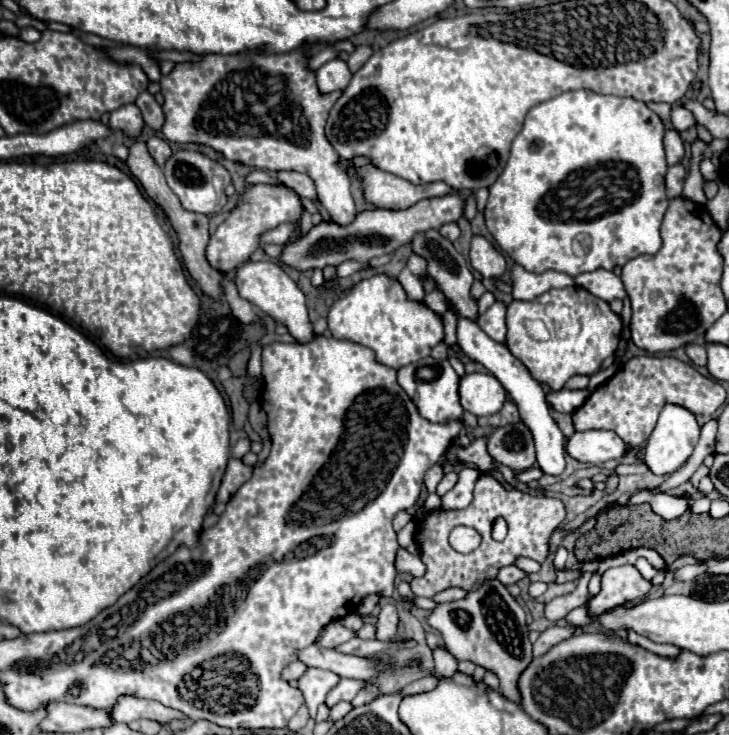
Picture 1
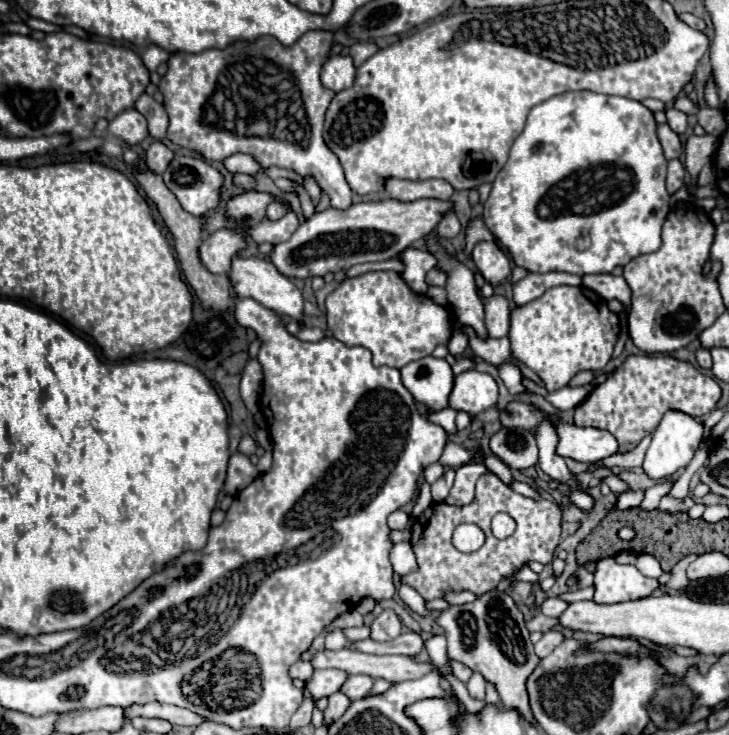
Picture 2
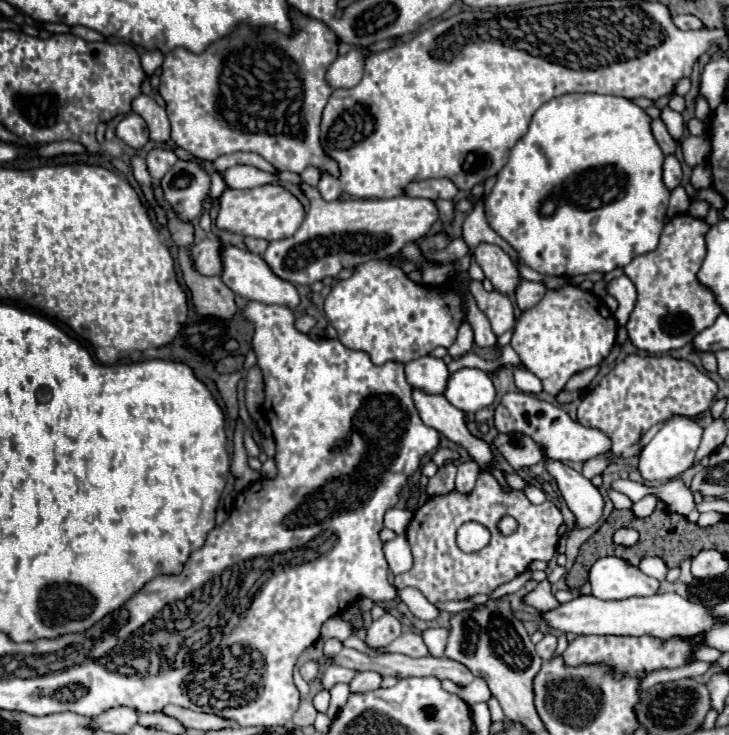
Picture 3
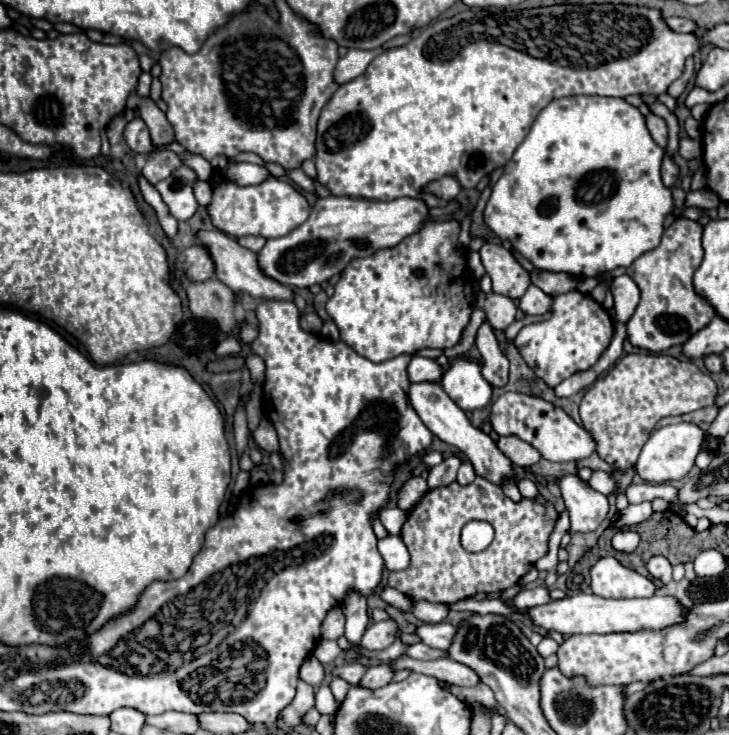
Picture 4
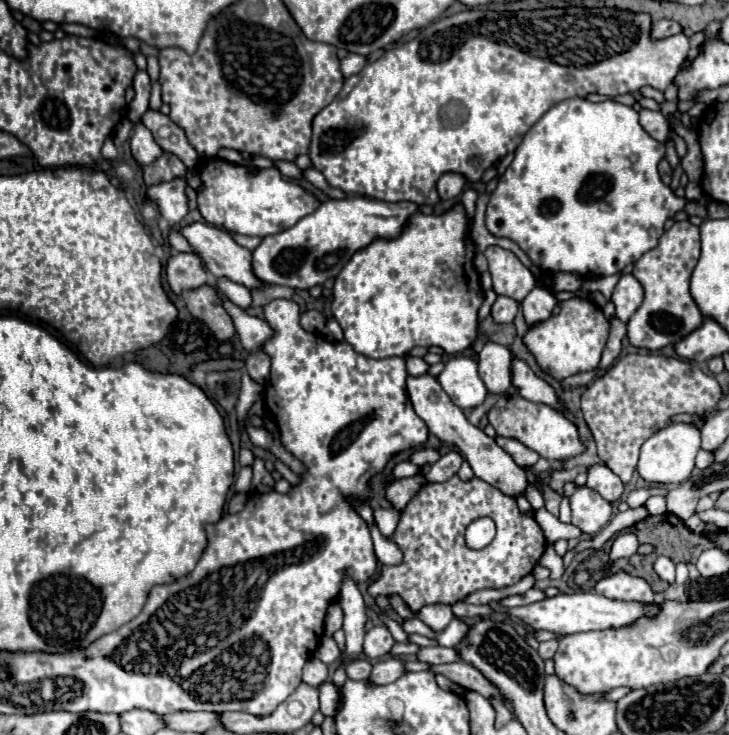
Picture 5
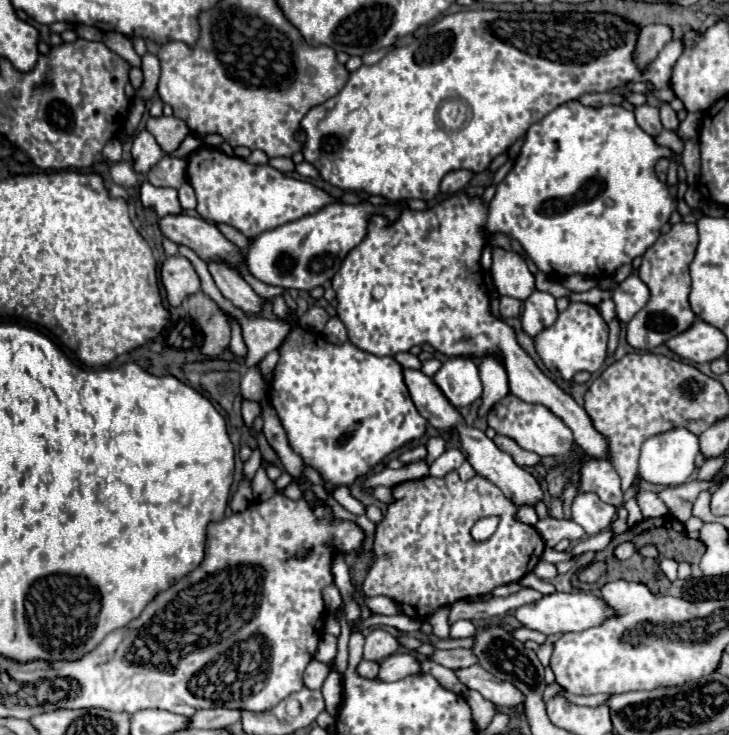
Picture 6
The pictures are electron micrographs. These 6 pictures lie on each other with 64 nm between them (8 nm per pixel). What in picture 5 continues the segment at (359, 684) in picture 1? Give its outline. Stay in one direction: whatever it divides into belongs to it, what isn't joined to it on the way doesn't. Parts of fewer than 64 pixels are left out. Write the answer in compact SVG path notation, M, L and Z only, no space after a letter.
M388 656L388 660L380 660L374 664L370 682L374 684L390 684L394 680L398 680L400 676L404 676L404 662L396 656Z

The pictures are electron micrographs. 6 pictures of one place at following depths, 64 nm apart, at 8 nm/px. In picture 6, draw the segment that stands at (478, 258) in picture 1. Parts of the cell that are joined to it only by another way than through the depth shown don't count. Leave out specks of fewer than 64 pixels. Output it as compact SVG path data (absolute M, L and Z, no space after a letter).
M494 248L492 278L500 296L526 300L534 292L534 276L516 252Z

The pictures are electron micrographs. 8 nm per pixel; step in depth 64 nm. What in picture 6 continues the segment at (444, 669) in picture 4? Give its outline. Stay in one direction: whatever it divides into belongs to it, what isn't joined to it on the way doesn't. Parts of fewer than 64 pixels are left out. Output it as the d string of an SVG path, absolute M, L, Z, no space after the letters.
M474 664L472 668L464 668L460 672L456 672L456 676L460 678L460 682L464 682L468 688L478 690L486 700L490 700L498 710L506 710L506 708L514 708L524 704L524 694L512 684L512 682L504 682L498 680L496 676L492 676L488 670L484 670L480 664Z

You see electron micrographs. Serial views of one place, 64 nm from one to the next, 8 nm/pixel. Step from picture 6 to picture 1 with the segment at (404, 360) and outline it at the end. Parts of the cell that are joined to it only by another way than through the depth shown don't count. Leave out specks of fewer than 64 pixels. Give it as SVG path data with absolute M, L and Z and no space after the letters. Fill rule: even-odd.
M430 356L398 370L398 384L408 392L408 396L416 404L418 412L430 422L450 422L450 420L464 416L464 410L460 408L460 400L458 400L458 380L460 378L448 360L434 360ZM422 368L432 368L434 378L430 378L430 380L420 378Z

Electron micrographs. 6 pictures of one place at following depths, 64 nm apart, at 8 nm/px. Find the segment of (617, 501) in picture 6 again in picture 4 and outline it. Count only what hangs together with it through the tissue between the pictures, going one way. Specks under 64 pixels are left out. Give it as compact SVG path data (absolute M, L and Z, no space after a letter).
M594 470L592 472L592 478L588 480L588 484L598 490L600 494L604 496L610 496L610 494L618 494L618 484L614 480L614 476L610 472L602 472L602 470Z

